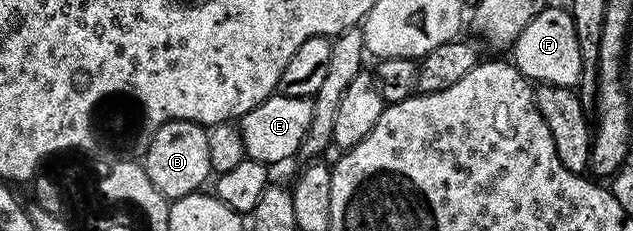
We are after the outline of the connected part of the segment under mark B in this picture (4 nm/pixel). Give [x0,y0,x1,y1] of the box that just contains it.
[142,120,213,200]

